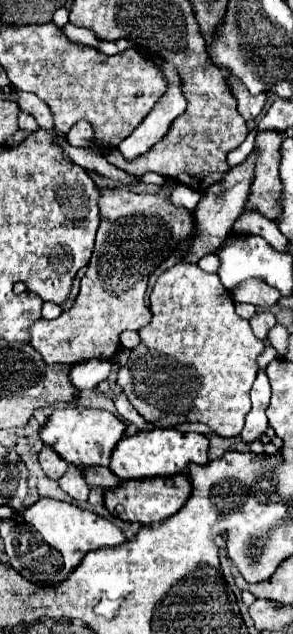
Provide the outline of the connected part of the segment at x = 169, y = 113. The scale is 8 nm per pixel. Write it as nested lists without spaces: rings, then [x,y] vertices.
[[[165,63],[165,67],[161,69],[167,81],[171,83],[171,87],[157,101],[155,109],[141,121],[141,125],[127,139],[123,139],[123,143],[117,145],[119,153],[123,153],[125,159],[137,159],[139,155],[147,153],[155,143],[159,143],[167,135],[171,123],[187,109],[187,99],[183,97],[183,91],[181,91],[183,81],[177,69],[169,67],[169,63]]]

